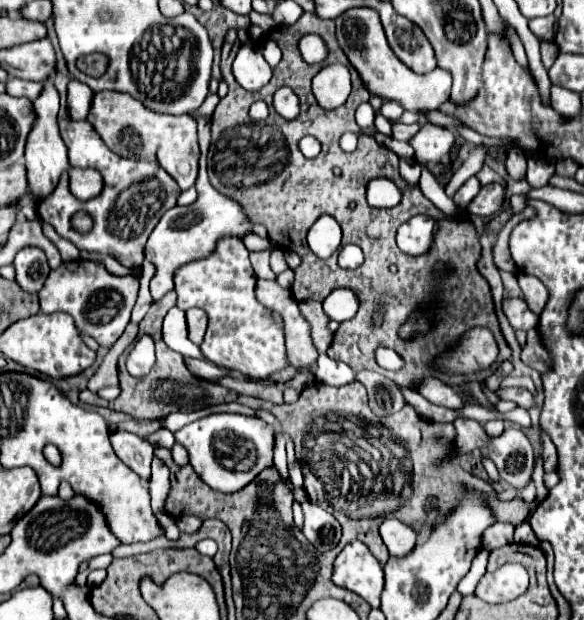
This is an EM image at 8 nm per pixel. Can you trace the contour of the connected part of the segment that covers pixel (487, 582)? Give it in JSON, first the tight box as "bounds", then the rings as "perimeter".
{"bounds":[474,563,528,603],"perimeter":[[[508,563],[494,573],[484,573],[474,595],[486,603],[506,603],[522,595],[528,587],[528,573],[518,563]]]}

